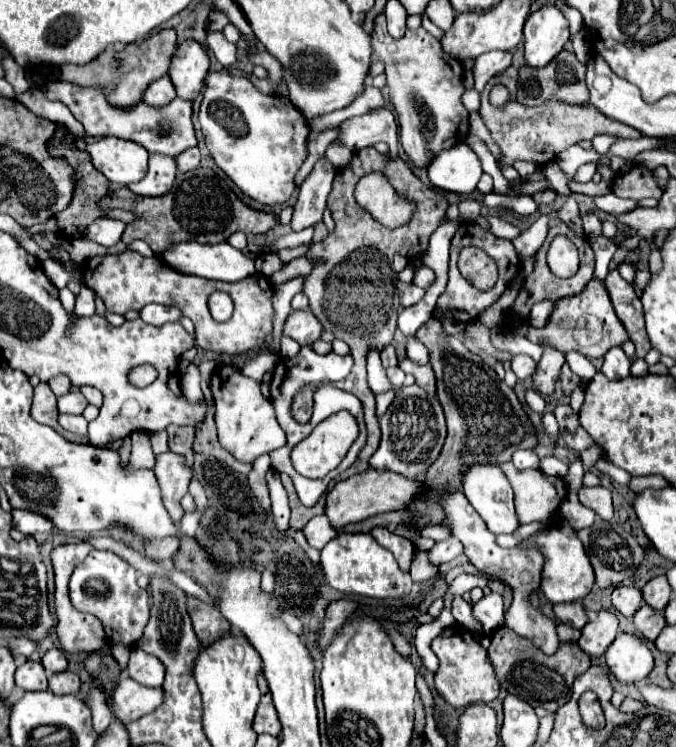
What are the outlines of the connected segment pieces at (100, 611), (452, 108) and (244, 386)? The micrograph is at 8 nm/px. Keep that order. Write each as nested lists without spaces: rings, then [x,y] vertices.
[[[92,549],[90,555],[74,569],[70,577],[70,601],[76,611],[90,613],[100,619],[108,643],[134,647],[150,619],[150,597],[147,590],[138,587],[136,571],[110,551]]]
[[[378,15],[372,33],[372,53],[384,63],[390,103],[400,123],[400,143],[414,167],[426,169],[442,149],[466,141],[468,111],[460,101],[464,93],[462,63],[444,53],[436,37],[418,27],[408,29],[404,37],[394,39],[386,31],[384,15]]]
[[[222,365],[212,375],[212,393],[216,399],[216,427],[220,445],[232,453],[242,463],[252,463],[262,453],[270,453],[278,449],[286,441],[276,417],[274,407],[268,399],[262,397],[260,385],[248,377],[244,377],[232,365]]]

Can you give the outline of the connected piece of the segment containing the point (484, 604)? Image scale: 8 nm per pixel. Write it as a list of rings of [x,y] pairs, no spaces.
[[[490,593],[482,601],[474,605],[474,617],[484,625],[486,633],[504,625],[504,609],[502,609],[502,595]]]

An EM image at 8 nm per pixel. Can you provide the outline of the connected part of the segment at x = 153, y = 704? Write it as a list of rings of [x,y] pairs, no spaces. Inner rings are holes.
[[[122,677],[118,681],[118,685],[114,687],[114,693],[110,695],[110,711],[112,715],[128,725],[136,719],[140,719],[142,715],[150,713],[152,709],[160,707],[164,699],[162,689],[152,689],[152,687],[142,687],[140,683],[132,681],[130,677]]]

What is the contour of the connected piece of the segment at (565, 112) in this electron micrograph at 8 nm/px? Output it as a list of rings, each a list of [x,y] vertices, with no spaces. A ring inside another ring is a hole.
[[[508,67],[502,73],[502,77],[494,77],[492,81],[498,81],[500,85],[512,89],[512,97],[502,107],[494,107],[488,99],[490,85],[486,85],[486,89],[482,91],[482,105],[480,105],[480,111],[478,111],[484,125],[492,133],[492,139],[502,149],[502,155],[504,155],[502,161],[500,161],[502,165],[512,165],[516,159],[524,159],[524,161],[530,161],[530,163],[536,163],[536,165],[546,165],[546,163],[554,161],[558,157],[558,153],[562,153],[570,145],[576,145],[582,139],[592,139],[594,135],[600,135],[600,133],[616,135],[616,137],[622,137],[622,139],[642,137],[636,129],[628,127],[628,125],[622,125],[620,121],[608,119],[606,115],[602,115],[592,105],[570,105],[570,103],[552,101],[552,99],[546,101],[546,105],[540,105],[540,107],[524,107],[520,103],[514,103],[516,77],[518,77],[516,67]]]

